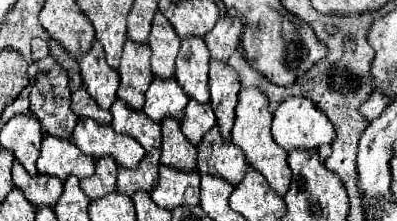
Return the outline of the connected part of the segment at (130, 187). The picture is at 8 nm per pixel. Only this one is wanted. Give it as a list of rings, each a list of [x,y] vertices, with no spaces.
[[[152,149],[146,153],[142,163],[136,169],[118,169],[116,191],[122,195],[132,197],[136,191],[152,191],[154,183],[158,181],[158,165],[160,165],[160,149]]]

